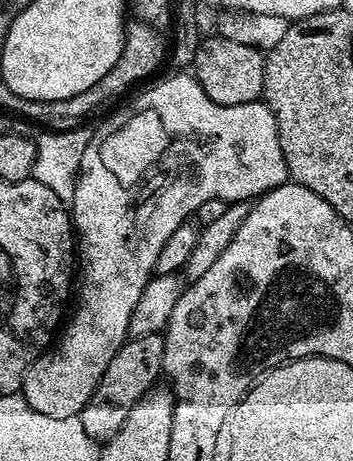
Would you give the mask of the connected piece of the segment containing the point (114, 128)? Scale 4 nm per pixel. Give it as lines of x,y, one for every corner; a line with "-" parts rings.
173,72
169,76
170,78
165,78
162,82
155,83
150,90
145,90
142,94
135,95
126,106
119,107
110,118
103,119
101,127
96,127
93,130
91,140
87,144
87,152
83,152
81,173
77,175
75,196
71,203
71,221
75,227
76,237
80,242
79,282
81,278
81,291
78,294
76,291
75,294
77,307
73,310
73,319
70,322
68,319
64,323
51,353
42,354
41,357
29,365
20,389
20,393
27,400
27,404
31,408
35,408
35,412
43,412
43,416
55,416
55,420
67,420
80,415
81,409
84,408
87,400
93,395
93,389
99,384
103,372
107,372
107,364
111,364
115,352
119,352
119,348
130,337
129,321
131,320
131,312
135,312
135,304
139,304
139,298
143,296
143,288
149,283
150,278
153,277
157,269
159,252
163,248
163,244
167,244
167,240
173,235
177,226
182,226
184,222
190,221
191,216
196,215
197,209
207,200
218,198
227,204
235,202
248,203
250,200
260,198
268,190
273,190
276,186
282,186
287,180
283,152
279,148
279,140
277,139
275,116
264,101
258,100
247,104
235,104
234,106
215,104
211,100
211,96
207,96
203,92
203,88
198,84
197,79
188,73

